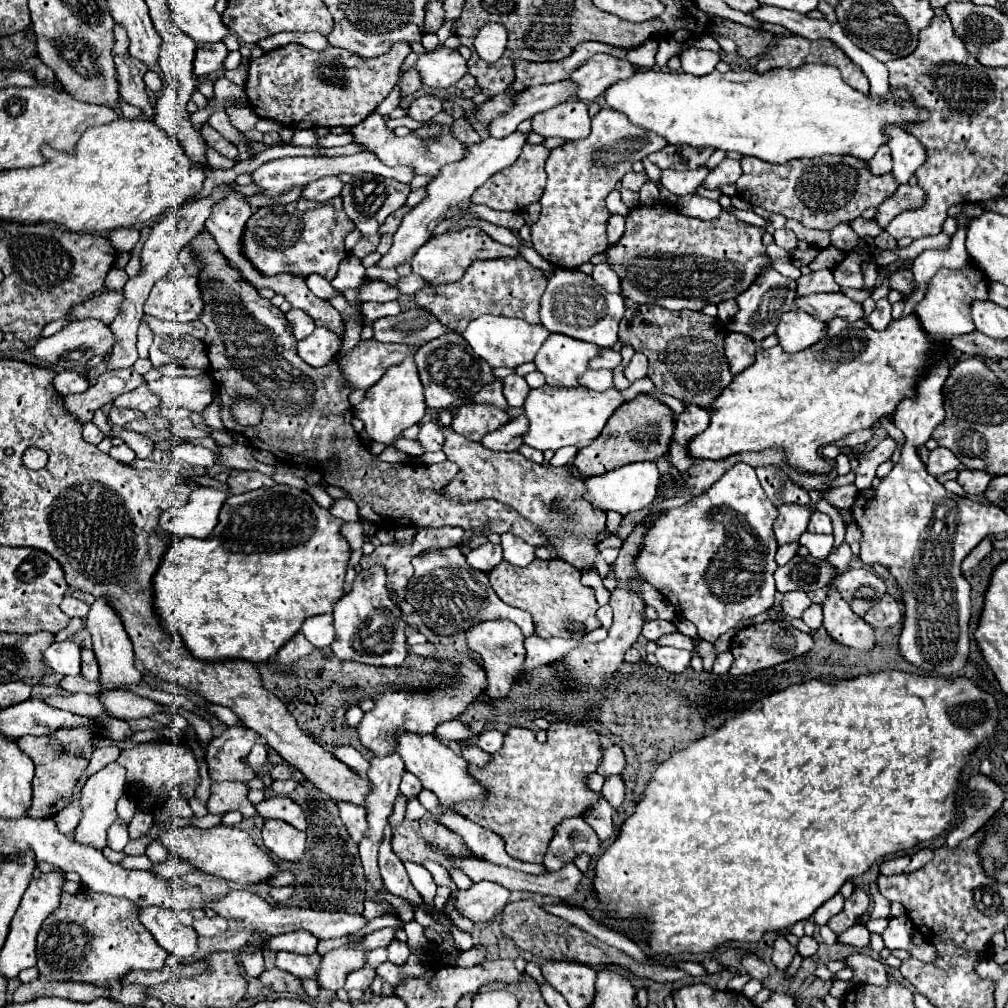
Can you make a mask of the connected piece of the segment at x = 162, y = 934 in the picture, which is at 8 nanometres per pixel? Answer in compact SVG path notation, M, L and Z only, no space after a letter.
M141 908L139 920L169 954L175 954L181 960L189 960L197 954L199 936L195 928L183 926L169 908Z

